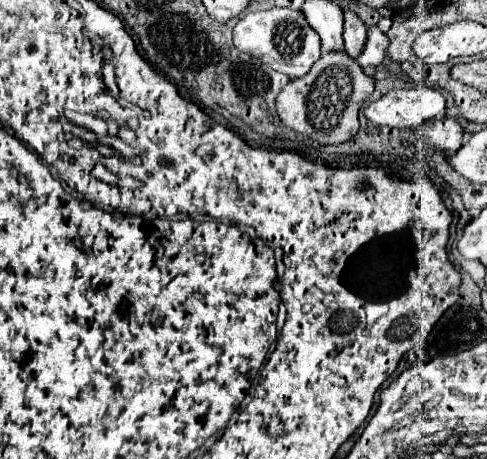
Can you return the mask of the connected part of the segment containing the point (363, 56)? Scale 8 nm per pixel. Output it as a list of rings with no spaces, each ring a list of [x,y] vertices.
[[[369,26],[367,28],[367,44],[357,58],[359,66],[381,66],[387,46],[389,46],[389,38],[377,26]]]

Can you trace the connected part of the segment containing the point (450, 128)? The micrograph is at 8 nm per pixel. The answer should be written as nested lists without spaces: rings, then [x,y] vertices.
[[[439,116],[439,120],[433,118],[429,122],[423,122],[423,132],[427,134],[433,146],[445,150],[447,154],[455,154],[461,148],[463,128],[455,118]]]

